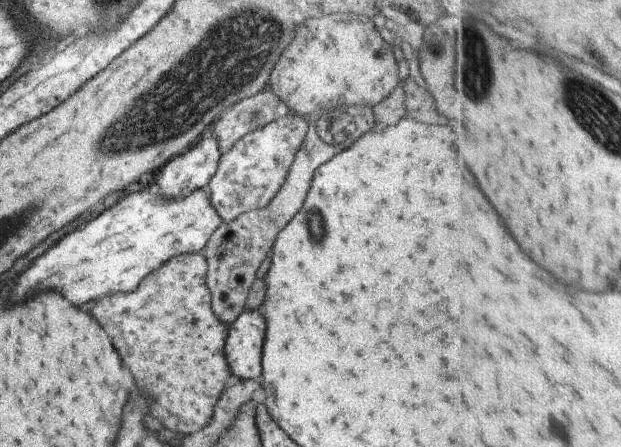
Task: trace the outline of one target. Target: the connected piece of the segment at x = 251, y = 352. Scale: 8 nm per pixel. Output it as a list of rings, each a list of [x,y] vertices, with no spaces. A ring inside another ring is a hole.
[[[257,310],[241,311],[229,325],[222,352],[231,378],[259,379],[265,327],[265,321]]]

